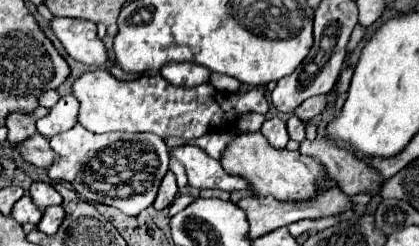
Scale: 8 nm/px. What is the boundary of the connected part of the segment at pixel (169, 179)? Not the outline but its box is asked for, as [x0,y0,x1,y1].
[154,171,178,209]

